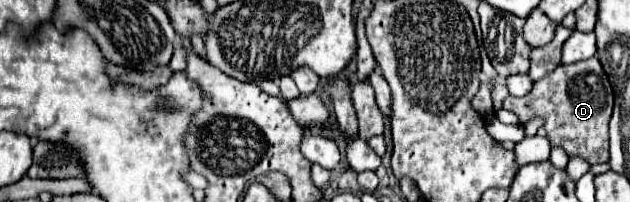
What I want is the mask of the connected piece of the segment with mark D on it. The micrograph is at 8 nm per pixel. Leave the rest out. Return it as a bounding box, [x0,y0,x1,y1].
[503,58,613,164]

